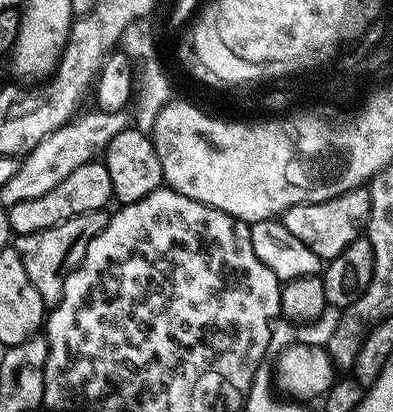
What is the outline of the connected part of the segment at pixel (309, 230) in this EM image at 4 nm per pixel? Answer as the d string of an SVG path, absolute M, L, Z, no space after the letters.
M360 187L345 191L333 199L289 207L281 215L281 220L290 233L297 235L297 239L301 239L301 243L305 243L305 247L313 251L313 255L317 255L326 263L341 255L341 251L349 247L349 243L364 236L370 211L370 191L367 187Z

